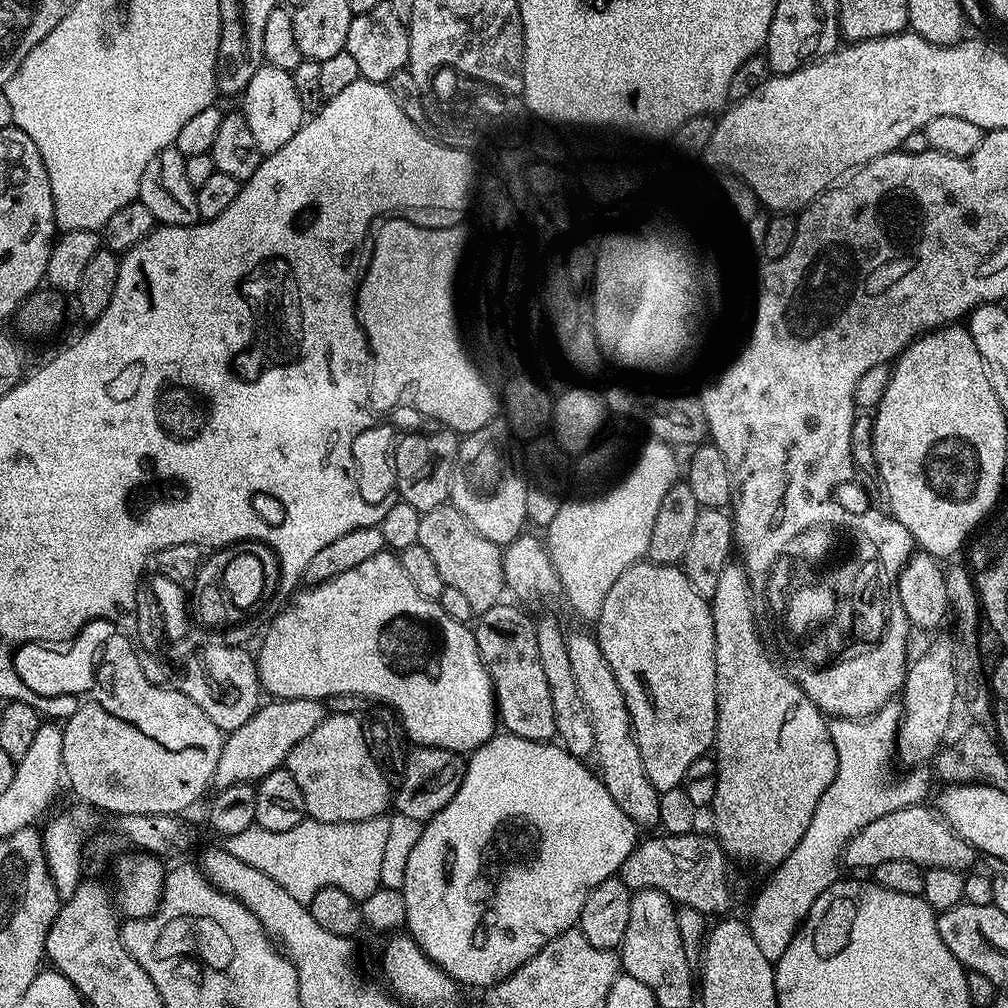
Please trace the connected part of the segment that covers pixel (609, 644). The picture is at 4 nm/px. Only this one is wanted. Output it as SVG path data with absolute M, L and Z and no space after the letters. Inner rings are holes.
M641 562L630 566L630 570L626 570L626 574L622 574L622 578L618 578L618 582L614 582L614 586L610 586L610 594L606 594L606 602L602 602L602 614L594 622L594 635L598 646L602 650L602 654L606 658L606 662L610 666L610 670L614 674L614 678L618 682L618 686L622 690L622 694L626 698L626 706L628 713L632 719L632 733L638 742L638 754L642 754L642 766L646 766L646 778L650 778L650 782L656 787L657 792L662 793L671 788L678 788L683 785L686 770L690 770L693 762L698 762L698 758L709 755L713 751L716 743L716 679L714 678L714 618L712 617L712 605L709 601L702 598L702 594L698 594L698 590L694 590L694 586L690 586L690 578L686 578L683 567L675 564L654 564L651 562Z

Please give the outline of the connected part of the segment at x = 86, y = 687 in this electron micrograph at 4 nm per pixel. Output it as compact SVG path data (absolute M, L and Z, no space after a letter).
M92 620L86 626L82 626L79 634L63 646L39 642L19 645L12 652L12 665L16 671L16 678L26 686L30 686L34 694L83 697L93 691L96 665L106 638L117 635L117 632L117 625L113 621Z

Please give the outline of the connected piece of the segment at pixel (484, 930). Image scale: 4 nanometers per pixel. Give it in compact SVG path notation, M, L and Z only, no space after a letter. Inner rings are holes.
M507 734L491 736L481 748L467 757L458 794L454 794L454 798L450 798L450 802L446 802L446 806L442 806L442 810L438 810L438 814L434 814L434 818L423 825L421 837L410 850L402 887L406 898L406 932L433 964L438 965L457 985L477 984L480 990L487 990L530 962L530 958L534 958L538 950L554 942L554 938L577 927L582 906L586 906L586 898L590 898L599 884L613 879L619 873L622 862L626 862L626 858L630 858L630 854L636 849L638 825L626 815L622 806L618 806L618 802L614 802L614 798L610 798L610 790L606 790L599 775L584 764L587 763L581 757L570 755L556 742L527 740Z

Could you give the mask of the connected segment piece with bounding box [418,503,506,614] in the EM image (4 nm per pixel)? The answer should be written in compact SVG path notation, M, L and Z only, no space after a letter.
M451 503L444 504L423 513L418 522L418 544L422 550L430 553L430 558L436 565L438 574L442 574L444 587L459 590L470 601L470 610L479 614L490 610L495 604L501 603L504 583L504 554L501 545L482 538L458 514L458 510Z

